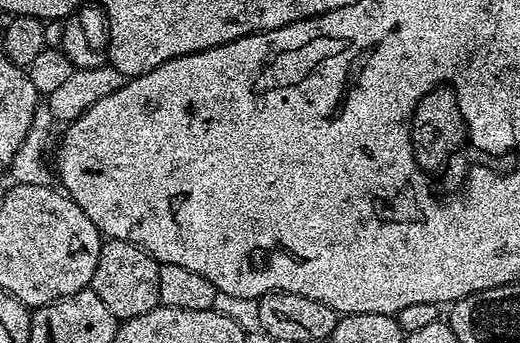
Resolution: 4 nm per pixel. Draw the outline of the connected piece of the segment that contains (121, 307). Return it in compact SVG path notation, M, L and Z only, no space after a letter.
M106 239L102 243L91 287L95 294L99 294L103 306L107 306L107 310L111 310L118 321L139 318L139 314L147 314L161 304L157 261L126 240Z

